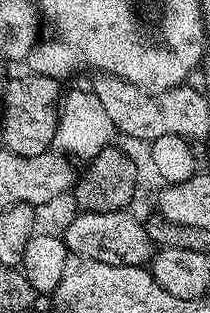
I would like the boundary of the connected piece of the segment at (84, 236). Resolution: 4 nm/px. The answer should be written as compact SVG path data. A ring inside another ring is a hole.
M127 210L117 212L79 212L61 235L68 251L76 259L88 262L104 262L118 266L143 266L153 257L153 243L147 235L147 227Z

